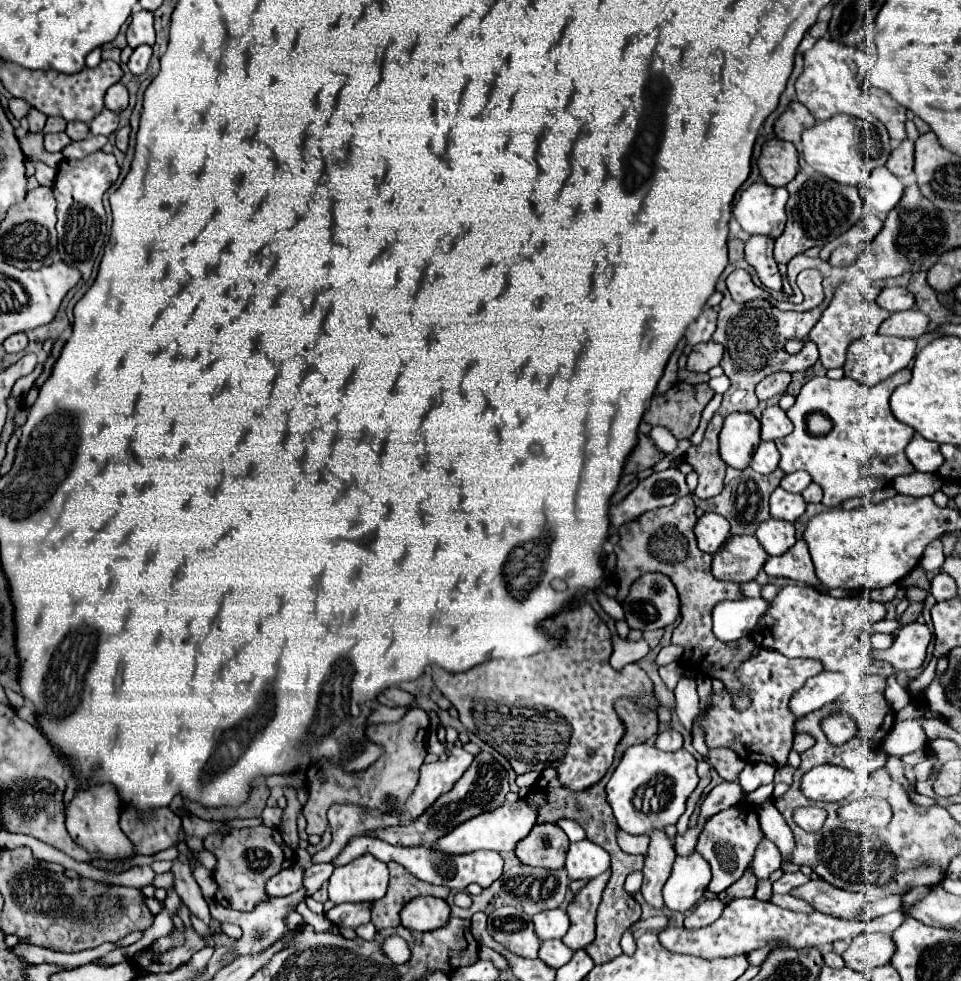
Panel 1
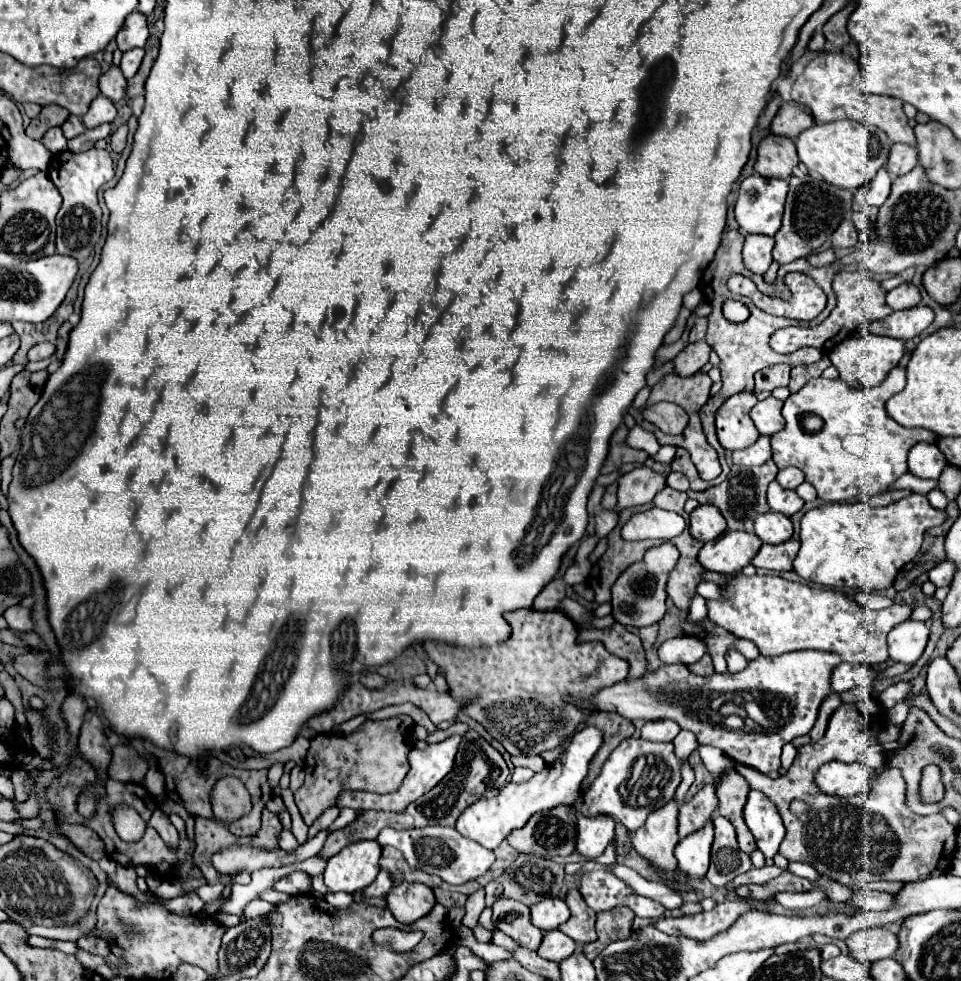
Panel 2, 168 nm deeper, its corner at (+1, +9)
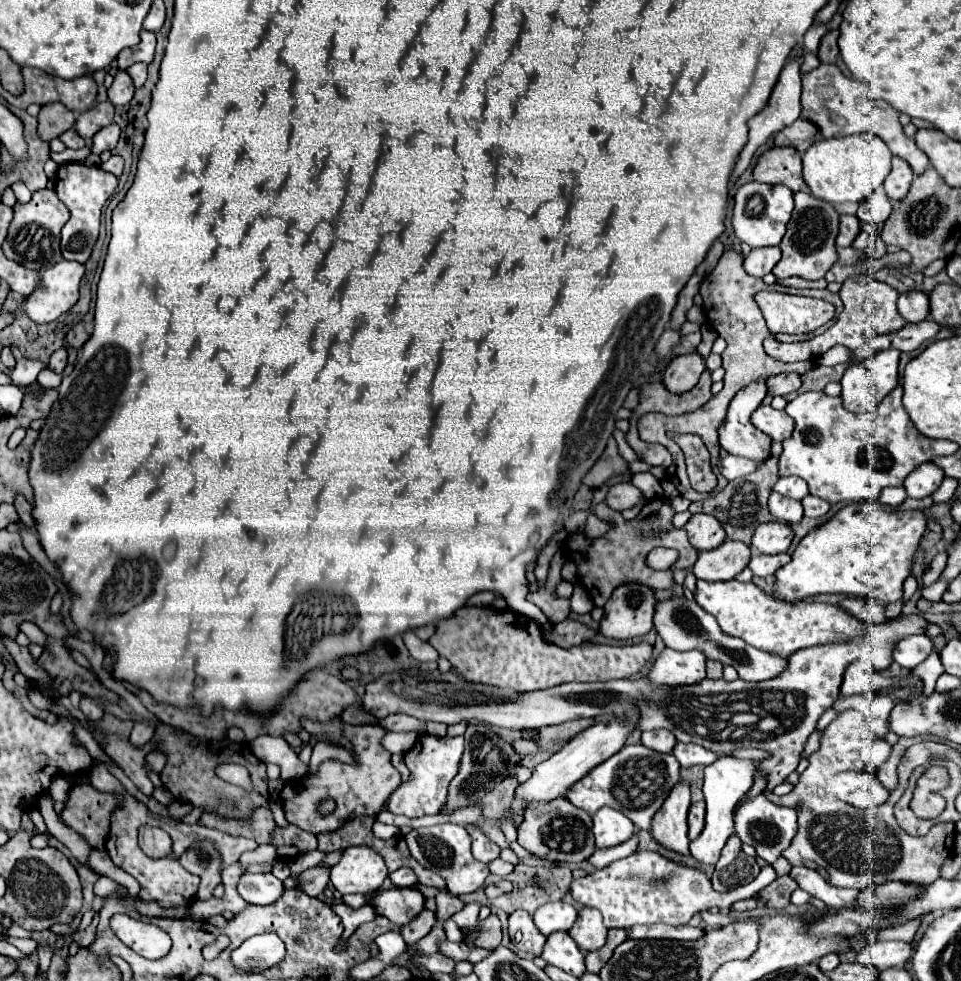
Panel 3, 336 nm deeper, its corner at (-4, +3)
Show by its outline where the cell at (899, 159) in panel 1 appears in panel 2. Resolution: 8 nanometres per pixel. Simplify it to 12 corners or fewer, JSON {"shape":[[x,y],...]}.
{"shape":[[894,143],[886,169],[906,175],[918,165],[916,147]]}

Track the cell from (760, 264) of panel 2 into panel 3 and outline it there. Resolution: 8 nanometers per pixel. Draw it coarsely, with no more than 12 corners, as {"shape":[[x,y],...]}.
{"shape":[[779,247],[751,249],[743,267],[763,277],[781,259]]}

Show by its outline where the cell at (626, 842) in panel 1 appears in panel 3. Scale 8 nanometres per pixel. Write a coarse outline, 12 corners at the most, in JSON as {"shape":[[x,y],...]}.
{"shape":[[591,907],[579,911],[569,935],[583,953],[601,949],[607,927]]}

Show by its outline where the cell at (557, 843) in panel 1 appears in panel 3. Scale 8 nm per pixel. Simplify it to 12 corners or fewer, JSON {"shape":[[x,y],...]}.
{"shape":[[567,799],[533,803],[519,825],[529,853],[581,863],[591,815]]}

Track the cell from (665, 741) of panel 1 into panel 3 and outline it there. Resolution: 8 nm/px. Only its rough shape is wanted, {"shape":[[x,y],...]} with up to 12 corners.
{"shape":[[667,729],[643,731],[645,747],[671,753],[677,739]]}

